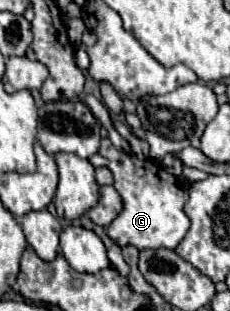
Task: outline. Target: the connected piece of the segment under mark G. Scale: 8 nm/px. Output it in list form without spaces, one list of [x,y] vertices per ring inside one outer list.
[[[109,138],[101,140],[99,154],[109,160],[107,168],[113,172],[113,188],[119,192],[123,200],[123,208],[117,214],[117,218],[107,226],[107,236],[117,242],[121,248],[135,246],[137,250],[157,250],[157,248],[169,248],[173,250],[187,234],[189,230],[189,218],[183,212],[183,204],[187,202],[189,194],[179,186],[179,180],[173,176],[159,176],[159,170],[145,172],[137,170],[133,164],[133,158],[127,152],[117,150]]]

